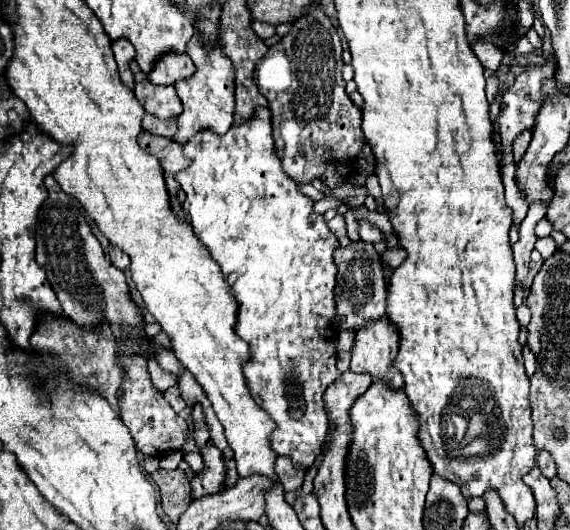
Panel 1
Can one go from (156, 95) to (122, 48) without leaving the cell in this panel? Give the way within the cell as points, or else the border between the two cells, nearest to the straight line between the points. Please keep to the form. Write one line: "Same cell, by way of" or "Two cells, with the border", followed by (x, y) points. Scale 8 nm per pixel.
Two cells, with the border (133, 89), (135, 88), (135, 80), (134, 75), (130, 70), (130, 64), (131, 61), (134, 59)

